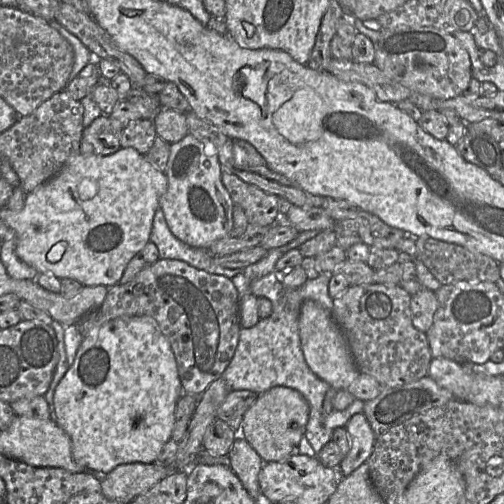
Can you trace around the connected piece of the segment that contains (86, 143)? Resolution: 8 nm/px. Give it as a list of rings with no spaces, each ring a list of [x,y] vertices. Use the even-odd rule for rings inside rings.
[[[102,114],[84,128],[79,153],[111,155],[121,148],[124,127],[119,121]]]

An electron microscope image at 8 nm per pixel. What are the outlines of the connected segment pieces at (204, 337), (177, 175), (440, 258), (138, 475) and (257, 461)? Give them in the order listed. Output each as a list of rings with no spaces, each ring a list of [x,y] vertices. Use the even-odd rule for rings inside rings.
[[[159,259],[144,268],[132,281],[108,287],[103,303],[81,318],[76,325],[80,334],[85,337],[93,329],[118,317],[149,316],[153,318],[171,345],[183,392],[199,396],[213,381],[222,377],[235,353],[241,329],[240,299],[231,279],[223,275],[208,273],[180,260]]]
[[[188,133],[182,140],[171,144],[167,169],[167,189],[160,199],[171,232],[185,244],[194,248],[208,249],[209,246],[226,237],[233,229],[233,200],[222,182],[222,166],[217,150],[210,141],[202,141]]]
[[[422,235],[417,236],[416,247],[417,259],[423,262],[441,285],[448,285],[458,281],[496,283],[501,277],[497,261],[487,255],[470,251],[464,246]]]
[[[158,463],[121,464],[108,474],[100,475],[102,493],[110,500],[131,503],[175,471],[173,466]]]
[[[240,434],[228,453],[231,469],[240,479],[243,487],[255,500],[262,502],[259,472],[264,461]]]

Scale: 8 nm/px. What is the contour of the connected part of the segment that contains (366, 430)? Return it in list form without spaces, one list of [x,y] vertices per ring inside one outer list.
[[[364,413],[354,414],[345,427],[351,437],[351,448],[346,456],[344,456],[338,467],[338,470],[342,476],[348,476],[369,459],[377,440]]]

